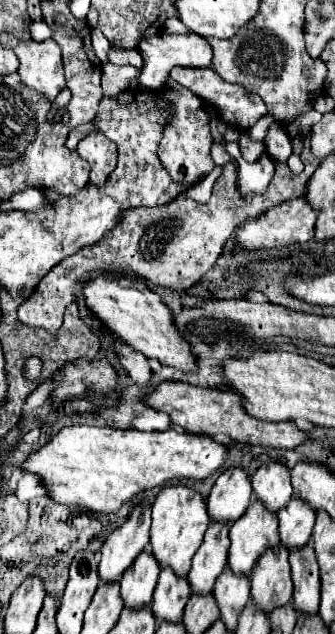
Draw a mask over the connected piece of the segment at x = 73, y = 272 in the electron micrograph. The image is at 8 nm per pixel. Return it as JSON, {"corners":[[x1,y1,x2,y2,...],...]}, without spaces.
{"corners":[[305,144,303,148,303,164,305,170,301,174,293,174,287,164,277,162,275,178,271,180,269,190,261,196,241,196,237,192,237,168,233,162,229,162,227,166,223,166,223,174,217,178,213,196,207,204,177,196,163,206,123,210,117,226,109,230,101,242,83,248,75,256,65,258,39,282,31,298,27,298,27,302,19,306,19,320,27,326,39,326,55,334,63,324,65,308,75,302,77,294,83,290,85,274,89,274,91,270,131,272,155,286,171,288,175,292,189,290,213,268,215,260,221,254,221,248,233,236,235,228,285,200,293,200,305,194,305,186,319,166,319,160,311,154,309,144]]}

